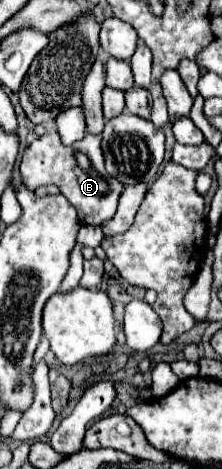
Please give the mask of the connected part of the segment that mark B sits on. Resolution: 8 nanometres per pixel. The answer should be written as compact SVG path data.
M47 130L47 134L39 136L27 146L21 158L21 166L19 166L21 182L31 192L35 192L39 186L55 184L61 190L61 194L77 210L81 224L101 226L105 220L109 220L115 214L123 184L105 172L103 154L101 154L99 144L101 144L101 136L91 136L87 132L83 140L75 142L73 146L65 146L61 144L57 130Z

